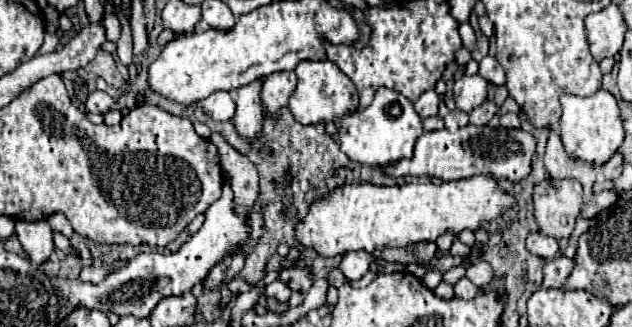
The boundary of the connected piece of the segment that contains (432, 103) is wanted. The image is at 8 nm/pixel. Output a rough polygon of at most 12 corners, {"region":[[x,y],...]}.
{"region":[[426,91],[416,103],[416,113],[426,119],[438,115],[440,97]]}

